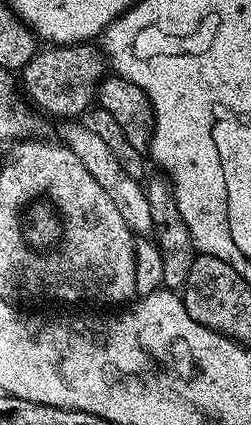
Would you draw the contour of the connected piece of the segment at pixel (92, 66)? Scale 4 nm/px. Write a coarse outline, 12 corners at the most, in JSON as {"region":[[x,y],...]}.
{"region":[[91,44],[51,46],[21,71],[36,111],[82,115],[105,58]]}

